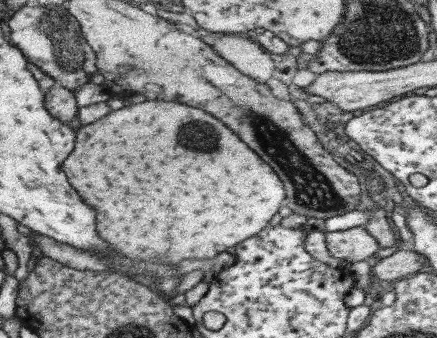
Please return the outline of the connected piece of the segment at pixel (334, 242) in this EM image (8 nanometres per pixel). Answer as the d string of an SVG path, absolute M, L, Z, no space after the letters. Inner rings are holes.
M364 226L324 232L324 243L330 257L350 264L367 260L379 250L376 239L366 232Z

